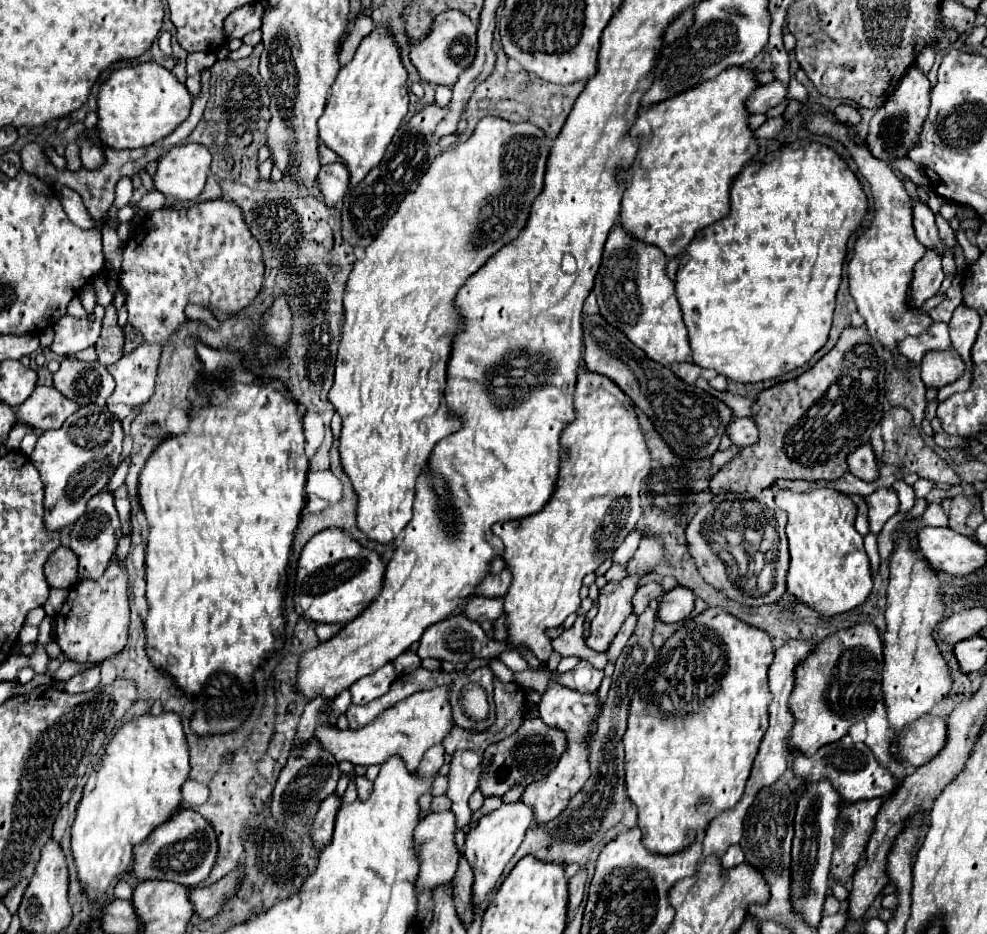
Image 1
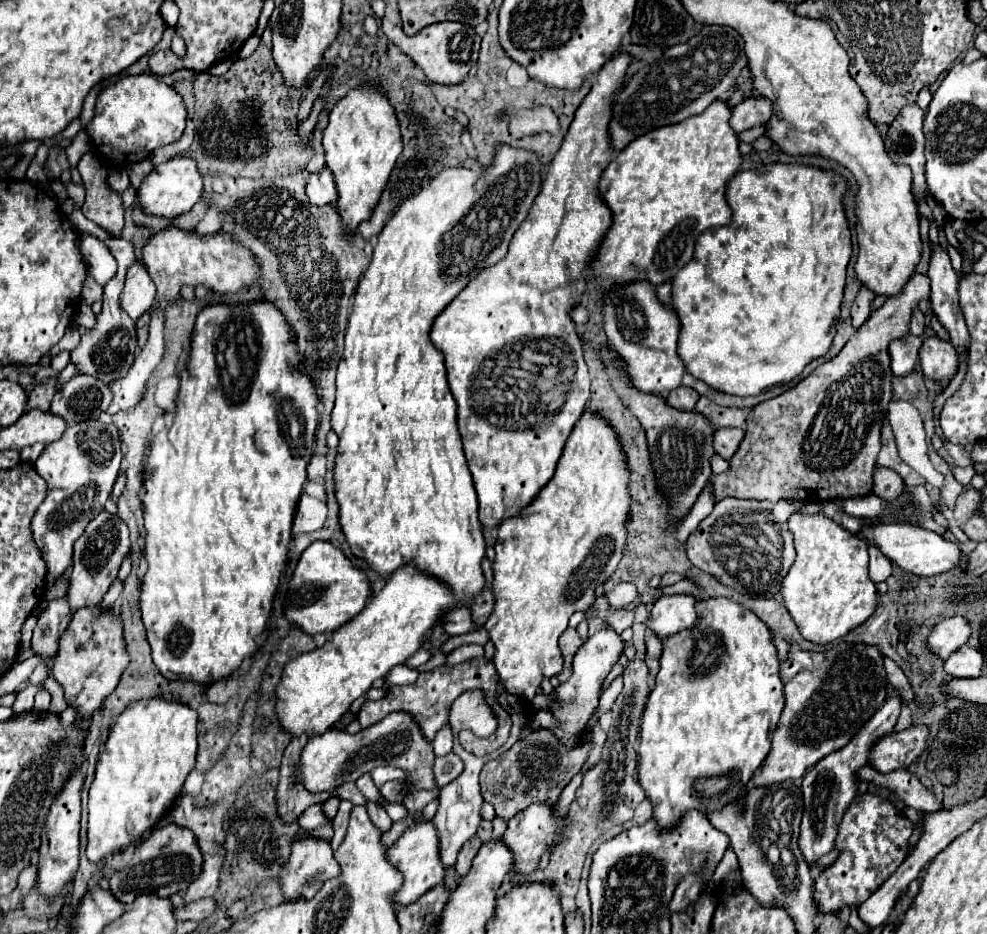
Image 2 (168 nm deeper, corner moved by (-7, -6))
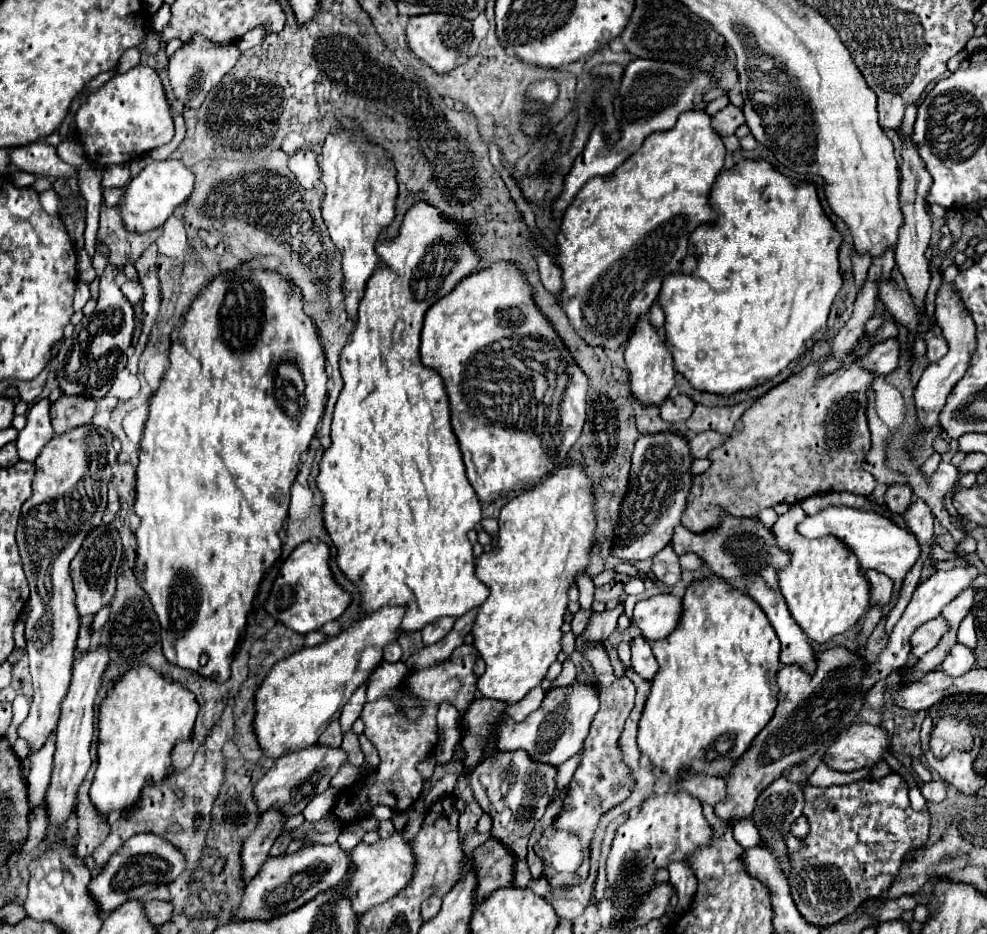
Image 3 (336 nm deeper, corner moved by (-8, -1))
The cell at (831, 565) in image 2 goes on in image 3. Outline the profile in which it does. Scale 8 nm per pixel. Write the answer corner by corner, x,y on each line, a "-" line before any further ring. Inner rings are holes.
798,503
790,507
786,515
780,515
772,527
780,549
790,551
790,563
778,571
780,591
788,603
788,609
802,631
816,643
828,643
832,637
856,627
864,617
870,601
870,587
860,573
858,559
836,537
804,539
796,531
796,523
804,519
804,511

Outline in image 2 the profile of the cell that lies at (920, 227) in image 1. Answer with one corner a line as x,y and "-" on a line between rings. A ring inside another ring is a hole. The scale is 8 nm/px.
931,242
931,264
927,276
931,278
933,312
943,324
943,328
949,332
953,346
961,354
969,346
969,330
959,310
959,296
957,296
959,280
951,266
951,258
941,244

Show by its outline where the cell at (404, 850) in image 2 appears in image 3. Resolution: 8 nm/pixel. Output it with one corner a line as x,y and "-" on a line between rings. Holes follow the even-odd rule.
400,831
372,845
358,843
350,851
350,861
354,863
354,873
348,875
346,881
342,883
342,895
352,903
352,909
356,909
356,915
364,915
374,905
380,905
392,899
400,889
404,889
412,877
414,863
416,863
412,855
412,847
408,841
402,839

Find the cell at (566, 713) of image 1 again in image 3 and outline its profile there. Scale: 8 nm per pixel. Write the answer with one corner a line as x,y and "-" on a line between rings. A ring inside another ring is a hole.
488,839
484,845
472,851
472,867
476,867
476,895
474,903
486,899
492,891
512,885
512,871
516,857
496,839

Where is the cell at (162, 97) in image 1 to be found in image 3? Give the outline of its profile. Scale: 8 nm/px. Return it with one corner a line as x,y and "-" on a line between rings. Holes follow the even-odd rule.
136,65
106,81
78,109
76,131
88,161
98,165
122,165
170,143
174,137
174,121
158,71
148,65

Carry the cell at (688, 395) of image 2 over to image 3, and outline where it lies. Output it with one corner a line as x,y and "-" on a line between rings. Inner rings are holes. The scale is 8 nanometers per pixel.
672,395
662,403
660,417
668,423
680,423
686,421
692,415
692,411
694,411
692,399
688,399
686,395

